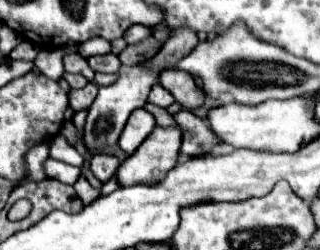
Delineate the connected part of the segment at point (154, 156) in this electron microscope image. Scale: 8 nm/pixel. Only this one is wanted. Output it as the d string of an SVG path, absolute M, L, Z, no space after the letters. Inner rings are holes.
M155 126L153 134L125 158L117 170L121 186L133 186L135 182L155 182L177 164L181 148L181 128L175 126Z

